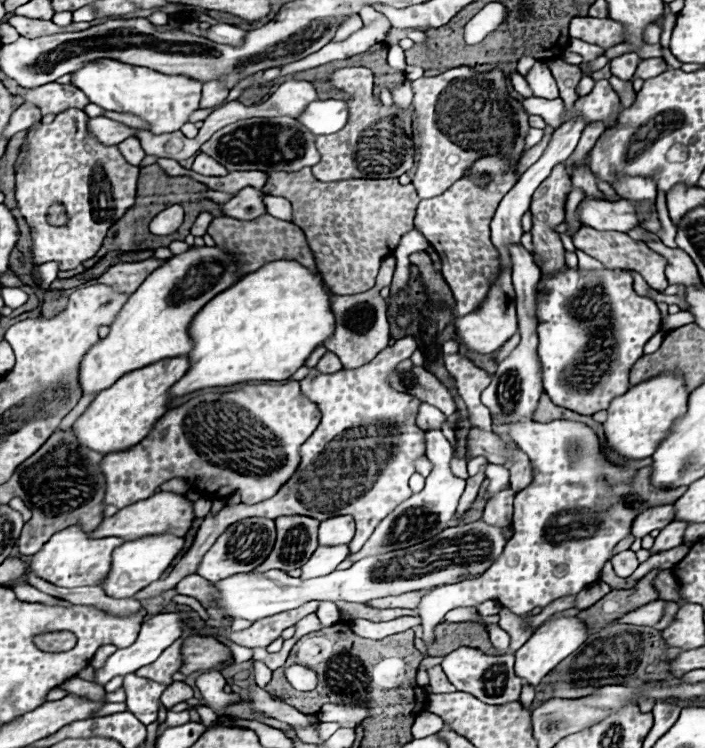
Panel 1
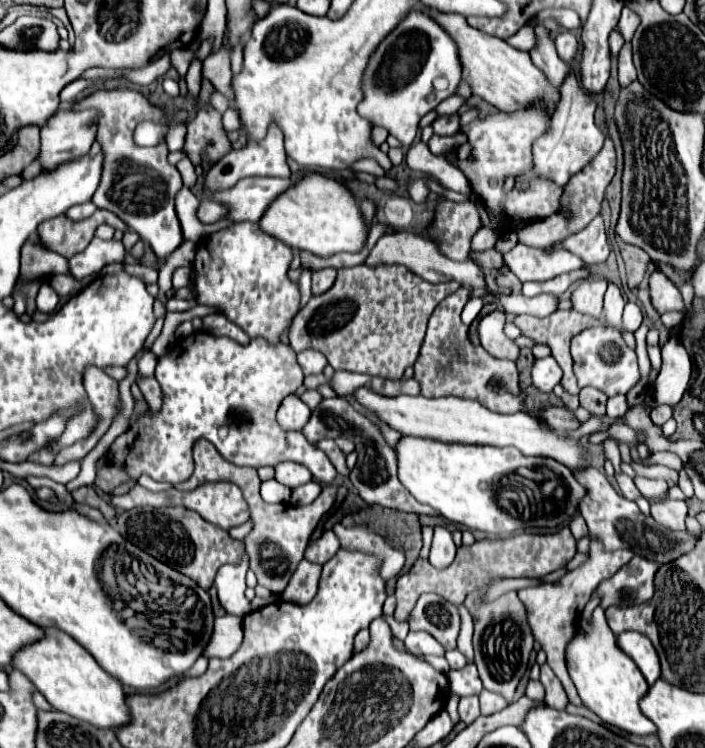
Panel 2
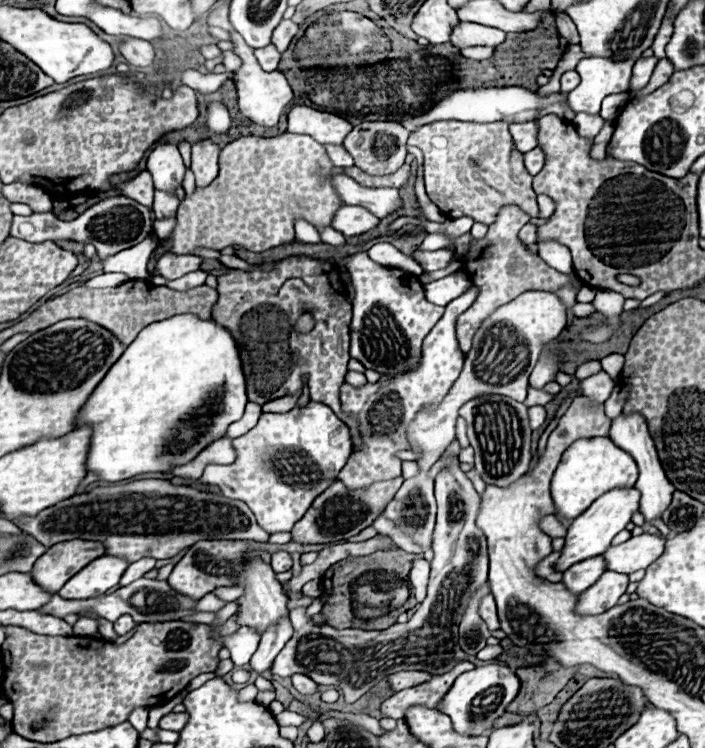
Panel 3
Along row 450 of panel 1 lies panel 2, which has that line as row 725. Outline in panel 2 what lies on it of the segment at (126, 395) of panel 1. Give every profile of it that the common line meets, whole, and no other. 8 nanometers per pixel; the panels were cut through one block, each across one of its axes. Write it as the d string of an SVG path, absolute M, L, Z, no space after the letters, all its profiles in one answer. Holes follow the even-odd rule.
M42 628L44 638L22 646L12 656L12 668L20 670L30 682L44 694L52 708L66 712L78 720L96 724L98 728L116 728L128 722L130 712L126 708L126 696L122 684L104 672L98 662L66 632L58 628Z

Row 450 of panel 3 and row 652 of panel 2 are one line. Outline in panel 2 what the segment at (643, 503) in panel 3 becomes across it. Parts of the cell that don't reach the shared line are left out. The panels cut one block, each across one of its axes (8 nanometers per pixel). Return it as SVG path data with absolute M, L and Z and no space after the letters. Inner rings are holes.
M622 632L618 636L618 646L622 646L622 650L634 658L634 662L638 662L640 672L644 674L648 684L654 684L660 678L660 660L658 654L652 646L652 642L638 632Z

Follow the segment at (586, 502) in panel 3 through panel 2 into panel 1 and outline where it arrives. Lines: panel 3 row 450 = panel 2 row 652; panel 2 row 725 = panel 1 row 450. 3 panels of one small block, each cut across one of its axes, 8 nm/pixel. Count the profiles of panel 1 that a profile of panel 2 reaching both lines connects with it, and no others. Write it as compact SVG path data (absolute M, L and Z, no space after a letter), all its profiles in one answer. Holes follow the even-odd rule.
M662 374L658 378L650 378L648 382L632 386L626 394L614 398L606 410L608 418L602 424L606 446L624 460L642 460L652 456L658 446L656 442L660 442L668 434L674 420L686 412L686 404L688 392L680 376L670 378L670 374Z

